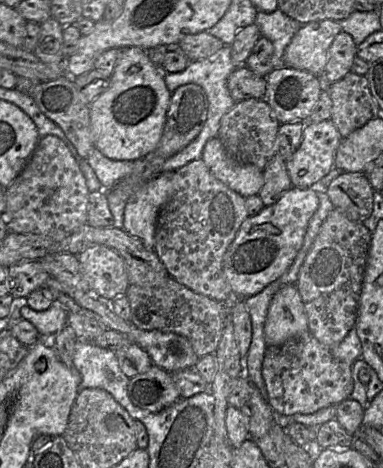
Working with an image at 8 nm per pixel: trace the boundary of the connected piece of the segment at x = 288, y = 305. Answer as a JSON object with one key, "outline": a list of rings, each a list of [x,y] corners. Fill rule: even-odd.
{"outline":[[[296,284],[284,285],[272,297],[264,325],[267,347],[308,333],[308,321]]]}

